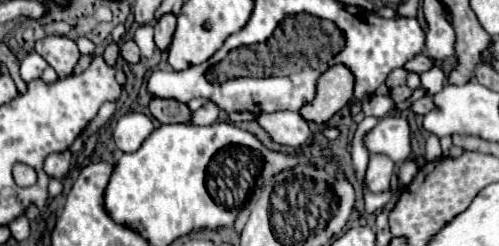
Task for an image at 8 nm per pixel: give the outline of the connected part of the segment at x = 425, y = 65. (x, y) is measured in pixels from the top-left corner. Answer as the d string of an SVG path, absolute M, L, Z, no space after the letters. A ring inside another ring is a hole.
M419 55L419 59L411 59L411 63L407 63L407 71L415 71L415 73L425 73L431 67L443 67L443 61L437 59L429 59L427 55Z

